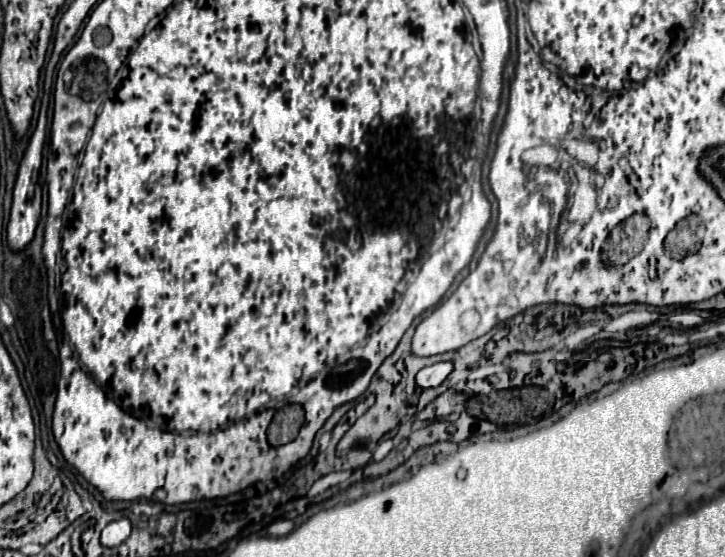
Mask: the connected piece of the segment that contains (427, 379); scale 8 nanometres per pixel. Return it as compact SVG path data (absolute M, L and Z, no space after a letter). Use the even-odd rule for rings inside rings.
M434 363L430 367L424 367L416 375L416 385L422 389L438 387L448 375L452 373L452 363Z

